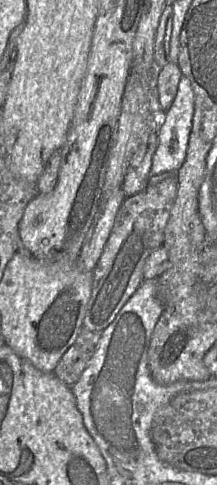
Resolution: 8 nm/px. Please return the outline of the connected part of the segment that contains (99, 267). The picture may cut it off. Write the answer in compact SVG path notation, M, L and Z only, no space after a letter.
M167 172L154 177L151 176L144 190L126 197L123 202L116 215L104 251L93 270L92 293L87 305L83 331L102 331L108 327L141 284L147 280L143 274L145 262L151 253L163 247L165 227L177 194L178 182L175 175L177 173Z

